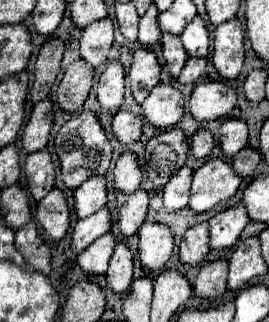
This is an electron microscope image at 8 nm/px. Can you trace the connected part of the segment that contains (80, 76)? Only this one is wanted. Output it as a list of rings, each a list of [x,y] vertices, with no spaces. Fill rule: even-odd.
[[[82,58],[72,62],[64,70],[64,76],[62,76],[58,90],[56,90],[58,106],[64,110],[70,110],[70,112],[82,108],[84,100],[90,94],[92,78],[94,78],[94,68],[90,64],[84,64]]]

